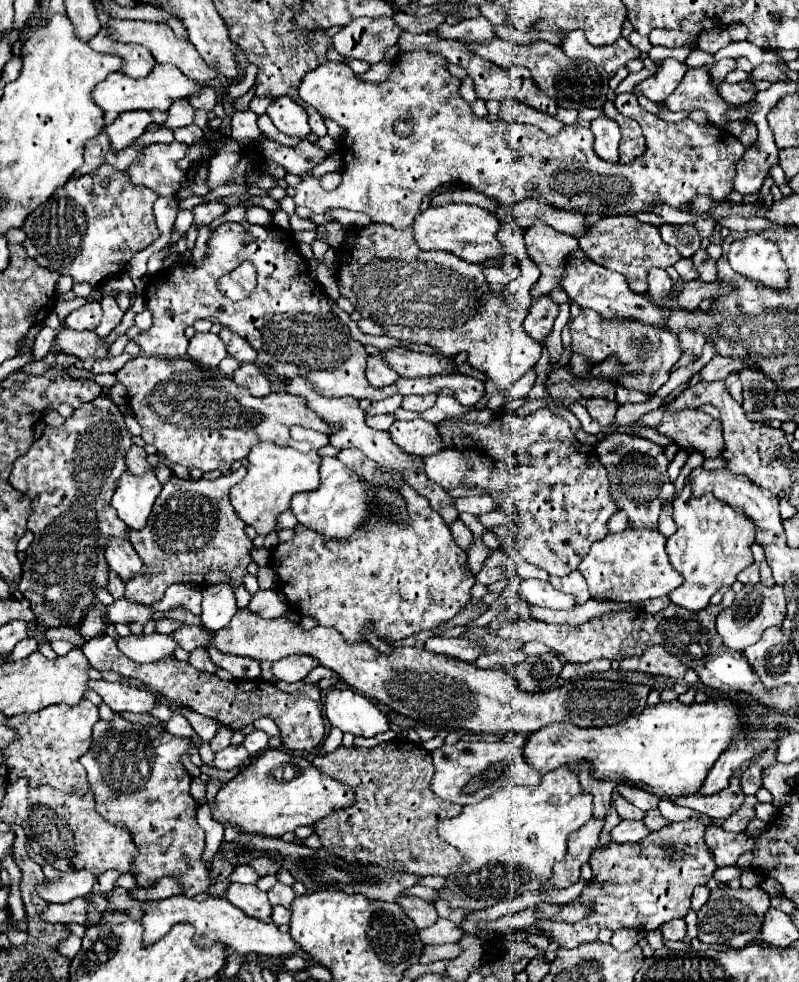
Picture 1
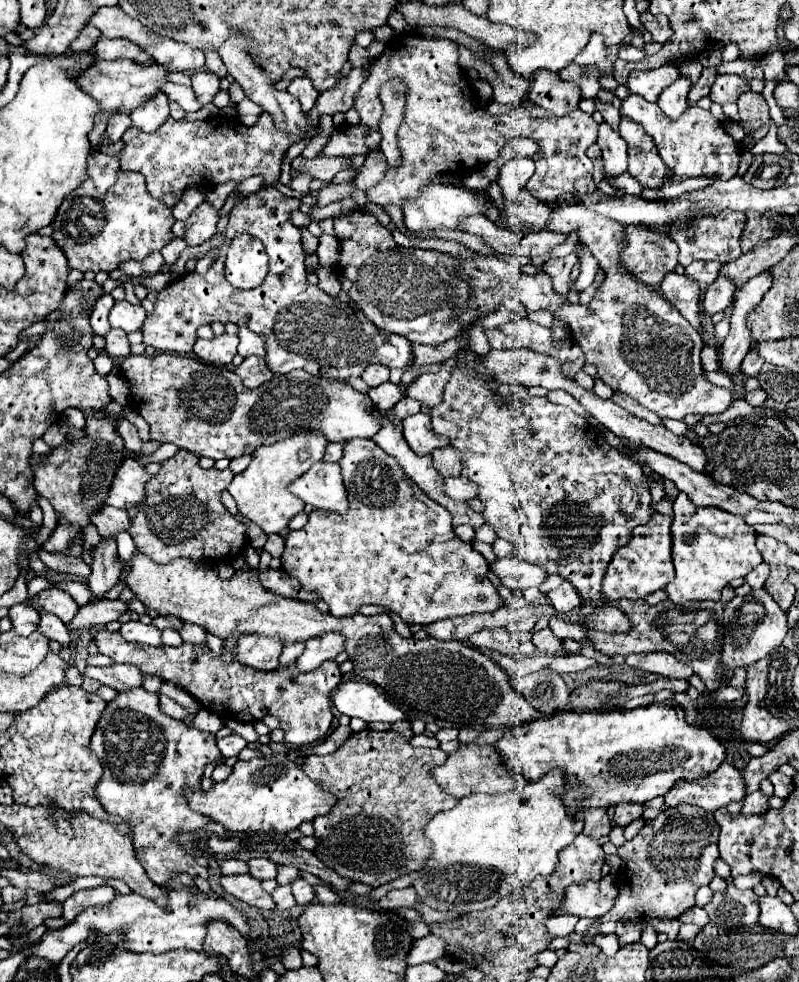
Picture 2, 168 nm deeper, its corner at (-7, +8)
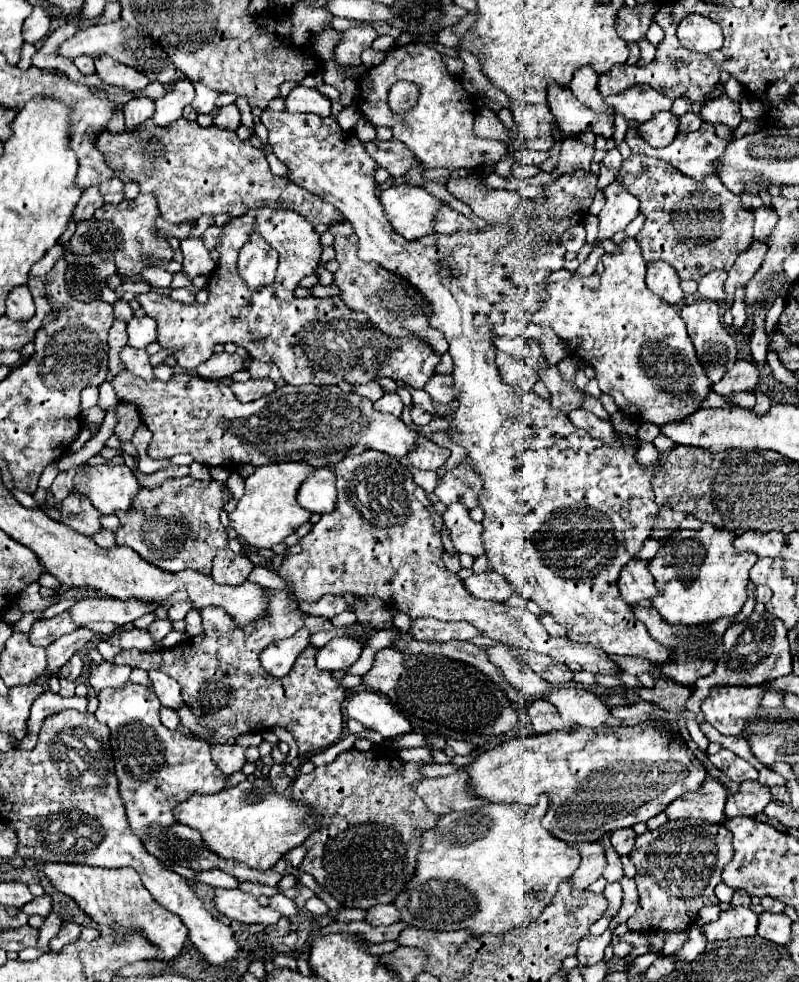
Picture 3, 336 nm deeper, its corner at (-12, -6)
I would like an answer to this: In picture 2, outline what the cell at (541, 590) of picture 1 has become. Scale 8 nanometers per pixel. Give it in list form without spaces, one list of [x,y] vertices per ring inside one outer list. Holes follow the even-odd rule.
[[[497,558],[491,570],[499,578],[499,582],[511,590],[539,588],[547,580],[543,568],[527,564],[519,558]]]

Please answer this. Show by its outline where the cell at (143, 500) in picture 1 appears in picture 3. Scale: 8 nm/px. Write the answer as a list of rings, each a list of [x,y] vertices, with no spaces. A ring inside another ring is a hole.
[[[100,464],[82,466],[74,476],[74,488],[86,494],[102,514],[114,514],[116,510],[128,510],[128,506],[132,506],[140,484],[126,464]]]

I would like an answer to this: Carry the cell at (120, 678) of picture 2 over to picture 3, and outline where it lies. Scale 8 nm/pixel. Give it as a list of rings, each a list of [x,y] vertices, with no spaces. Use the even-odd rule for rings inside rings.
[[[102,660],[90,670],[90,686],[96,692],[104,688],[120,688],[124,686],[124,682],[130,680],[130,672],[132,672],[130,666],[116,666],[114,662]]]

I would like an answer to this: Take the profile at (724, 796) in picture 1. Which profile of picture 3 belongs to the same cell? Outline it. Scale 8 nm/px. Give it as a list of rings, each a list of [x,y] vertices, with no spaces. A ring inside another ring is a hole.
[[[708,778],[700,784],[696,792],[686,792],[664,810],[670,820],[686,820],[698,818],[704,822],[720,824],[724,820],[724,802],[728,798],[728,790],[714,778]]]

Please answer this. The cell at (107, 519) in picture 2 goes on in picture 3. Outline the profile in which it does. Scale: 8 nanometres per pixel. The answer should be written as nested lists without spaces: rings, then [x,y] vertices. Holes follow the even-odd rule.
[[[70,494],[59,505],[60,522],[78,530],[84,536],[94,536],[100,530],[100,512],[89,498],[80,494]]]

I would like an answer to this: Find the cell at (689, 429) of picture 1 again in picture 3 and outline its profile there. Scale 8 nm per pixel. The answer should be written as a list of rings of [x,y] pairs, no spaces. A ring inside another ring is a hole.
[[[630,238],[630,240],[624,240],[622,242],[622,250],[620,254],[604,254],[602,256],[602,262],[604,262],[604,272],[600,276],[600,286],[596,290],[590,290],[586,288],[580,280],[576,278],[570,278],[570,280],[560,280],[560,282],[552,282],[548,286],[548,302],[532,316],[532,322],[534,324],[540,324],[540,326],[550,326],[564,342],[566,342],[568,349],[576,353],[578,358],[582,358],[586,364],[594,366],[596,370],[596,380],[598,380],[598,386],[604,394],[610,394],[614,400],[616,400],[616,406],[618,410],[634,416],[634,418],[642,418],[642,420],[648,420],[652,424],[658,424],[662,426],[664,422],[672,422],[672,418],[686,418],[688,414],[692,414],[694,410],[700,408],[700,402],[708,396],[710,392],[710,386],[708,386],[708,378],[704,378],[704,368],[700,366],[698,358],[696,358],[696,352],[692,350],[692,340],[688,338],[688,332],[686,332],[686,326],[684,326],[684,320],[680,318],[678,314],[678,308],[676,306],[670,306],[668,302],[664,302],[662,298],[658,298],[654,292],[648,290],[644,278],[646,278],[646,262],[644,258],[640,258],[640,248],[636,246],[636,240]]]

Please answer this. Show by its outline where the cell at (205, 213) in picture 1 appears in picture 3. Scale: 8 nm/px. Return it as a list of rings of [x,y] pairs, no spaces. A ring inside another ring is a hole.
[[[184,238],[180,242],[180,246],[182,246],[182,254],[184,254],[180,272],[188,280],[194,280],[200,274],[204,274],[204,276],[212,274],[212,270],[216,268],[216,262],[210,258],[202,238]]]

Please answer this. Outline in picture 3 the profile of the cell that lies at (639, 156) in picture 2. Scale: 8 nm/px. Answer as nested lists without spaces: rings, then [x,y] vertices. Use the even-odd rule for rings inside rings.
[[[632,154],[628,160],[622,162],[622,168],[616,178],[632,196],[640,200],[640,214],[644,214],[646,222],[638,232],[636,242],[644,262],[648,264],[656,260],[664,260],[678,272],[680,278],[690,278],[694,282],[700,282],[702,276],[712,270],[728,272],[734,266],[736,256],[740,256],[752,242],[754,214],[742,204],[740,196],[726,190],[720,178],[716,176],[708,176],[698,182],[680,174],[674,166],[670,166],[664,160],[648,158],[644,154]]]

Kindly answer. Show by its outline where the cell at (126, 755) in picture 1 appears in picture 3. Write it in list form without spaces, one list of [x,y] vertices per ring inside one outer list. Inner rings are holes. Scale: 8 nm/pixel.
[[[126,682],[124,688],[104,688],[98,694],[100,706],[96,710],[96,718],[100,722],[106,722],[110,726],[110,746],[114,750],[114,760],[116,760],[116,776],[120,780],[120,796],[126,802],[126,814],[128,814],[128,822],[132,826],[132,830],[136,832],[136,836],[140,836],[142,840],[148,838],[148,824],[152,822],[160,822],[162,826],[172,826],[176,822],[172,810],[176,804],[188,800],[192,794],[202,792],[202,794],[210,794],[210,792],[220,792],[226,784],[226,776],[220,774],[220,770],[216,770],[216,764],[212,762],[210,756],[210,744],[194,738],[194,736],[186,736],[180,730],[168,730],[162,726],[158,710],[160,710],[160,700],[156,698],[156,694],[142,686],[142,684],[134,684],[134,682]]]

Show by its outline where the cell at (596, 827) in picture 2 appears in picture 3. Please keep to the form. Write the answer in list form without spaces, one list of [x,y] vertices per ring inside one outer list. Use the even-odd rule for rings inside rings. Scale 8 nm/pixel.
[[[584,842],[578,844],[582,862],[578,866],[578,870],[572,874],[570,884],[574,888],[586,890],[594,880],[598,880],[602,876],[602,868],[606,866],[606,858],[604,858],[604,848],[600,842]]]

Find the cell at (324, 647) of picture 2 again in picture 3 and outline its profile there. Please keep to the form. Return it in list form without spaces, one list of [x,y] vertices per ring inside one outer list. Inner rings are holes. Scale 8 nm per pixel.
[[[334,638],[324,648],[318,650],[316,664],[320,670],[346,670],[350,668],[362,654],[362,644],[354,638]]]

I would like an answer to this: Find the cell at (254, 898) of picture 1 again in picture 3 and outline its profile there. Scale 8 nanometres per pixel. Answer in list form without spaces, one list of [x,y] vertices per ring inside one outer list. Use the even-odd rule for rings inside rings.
[[[218,888],[214,894],[214,906],[220,914],[240,924],[276,924],[282,918],[280,912],[268,906],[266,908],[260,906],[254,896],[244,894],[238,888],[234,890]]]

